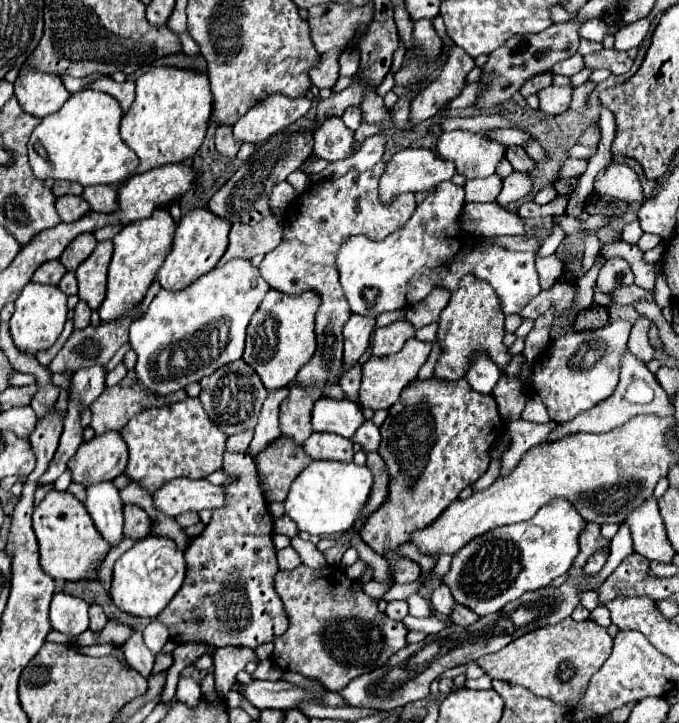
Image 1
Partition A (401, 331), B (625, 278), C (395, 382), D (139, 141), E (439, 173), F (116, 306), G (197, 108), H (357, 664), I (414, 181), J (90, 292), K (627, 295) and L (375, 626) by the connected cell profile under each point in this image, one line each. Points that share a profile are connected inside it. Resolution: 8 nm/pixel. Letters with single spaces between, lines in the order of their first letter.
A
B
C
D G
E I
F
H L
J
K

